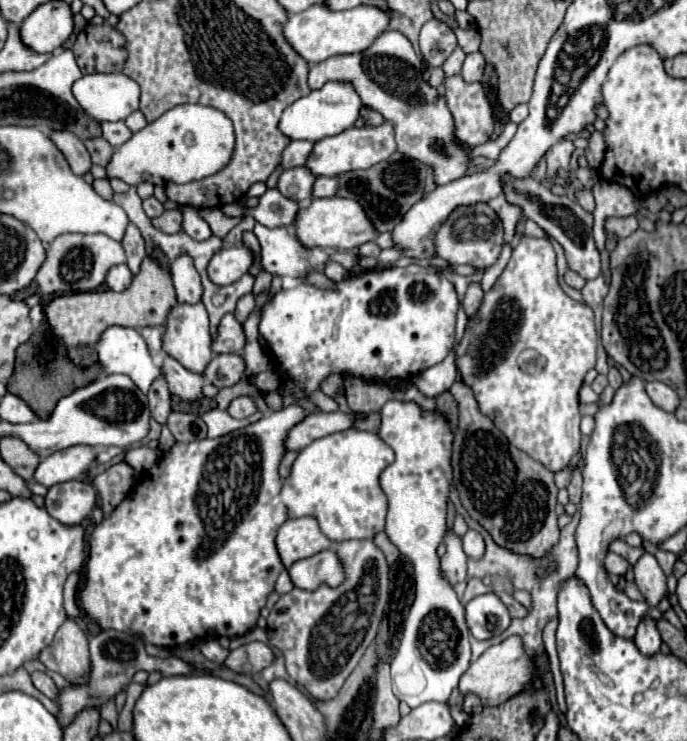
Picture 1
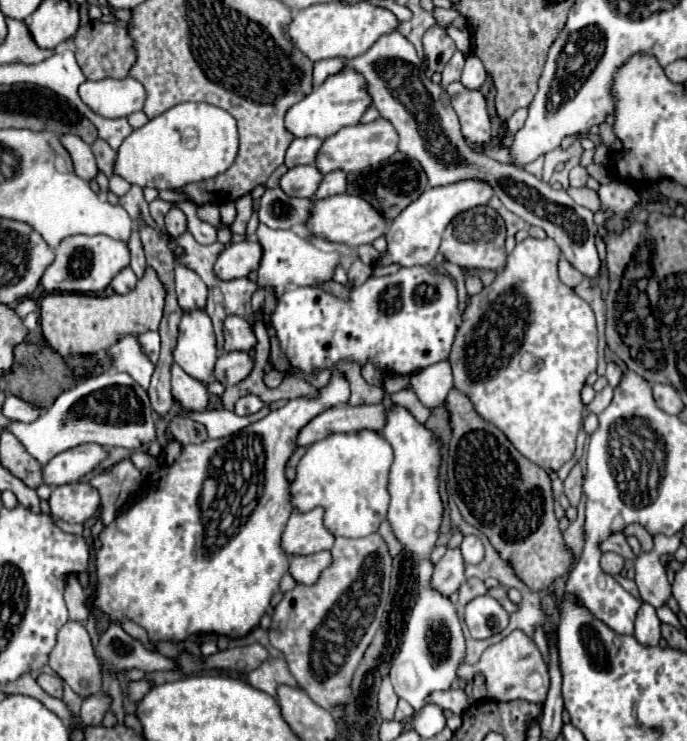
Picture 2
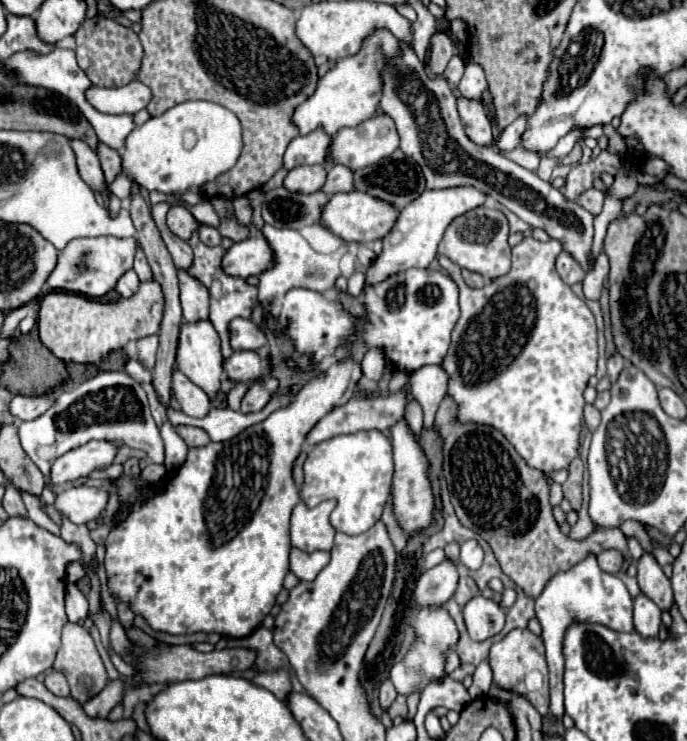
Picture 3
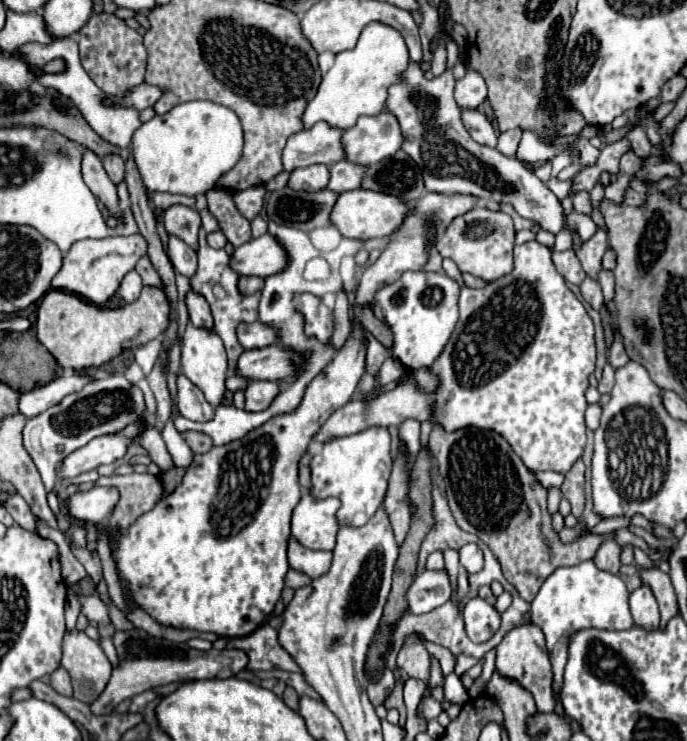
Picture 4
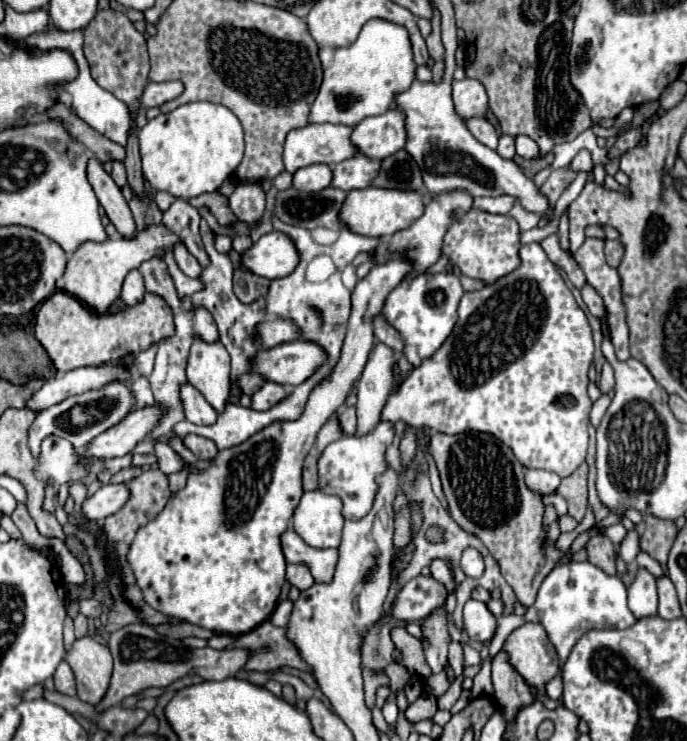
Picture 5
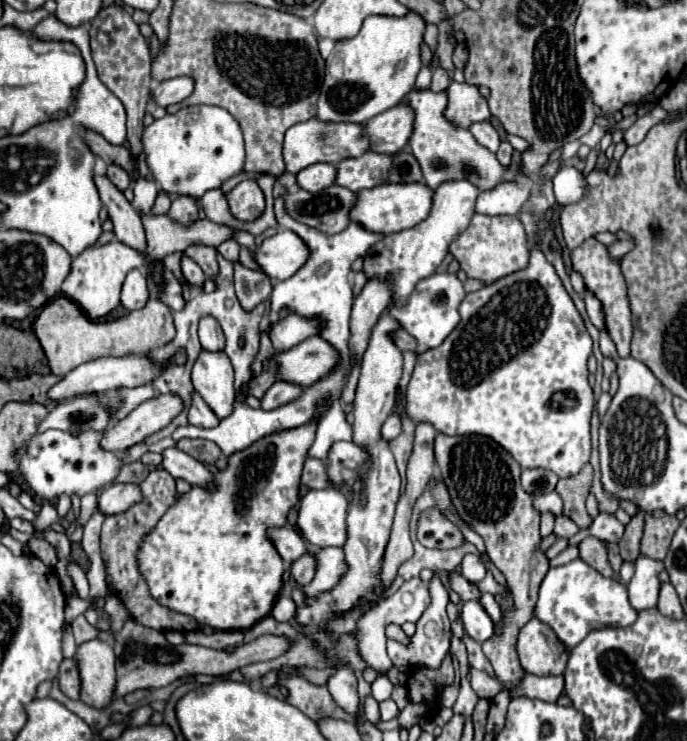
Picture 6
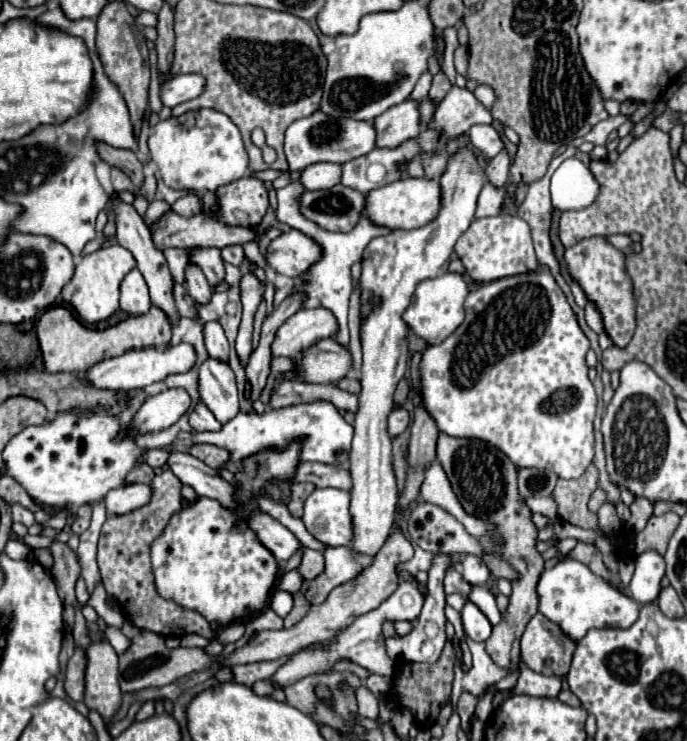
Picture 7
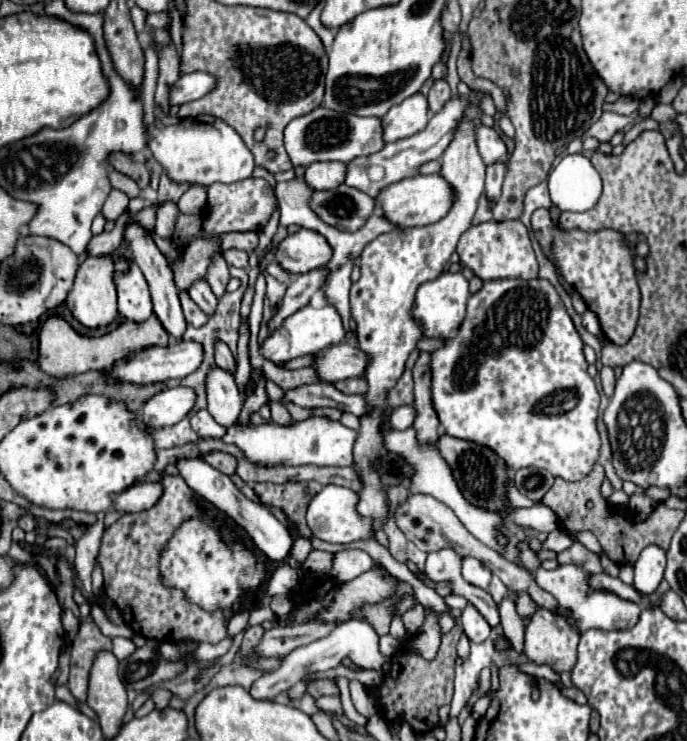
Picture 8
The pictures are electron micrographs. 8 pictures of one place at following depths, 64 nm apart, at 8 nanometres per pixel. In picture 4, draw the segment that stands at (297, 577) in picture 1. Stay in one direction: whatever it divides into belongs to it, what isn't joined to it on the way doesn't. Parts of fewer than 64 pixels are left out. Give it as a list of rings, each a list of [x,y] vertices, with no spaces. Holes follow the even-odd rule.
[[[296,538],[288,540],[288,564],[294,570],[300,570],[312,578],[324,576],[332,564],[332,552],[304,548]]]

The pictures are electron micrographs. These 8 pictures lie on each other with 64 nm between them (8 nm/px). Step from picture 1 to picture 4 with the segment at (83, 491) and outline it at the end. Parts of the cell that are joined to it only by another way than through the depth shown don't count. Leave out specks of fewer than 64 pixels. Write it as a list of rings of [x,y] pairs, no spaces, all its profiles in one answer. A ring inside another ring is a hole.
[[[114,486],[108,488],[92,488],[84,494],[74,494],[70,500],[66,500],[68,512],[82,522],[102,522],[118,504],[120,492]]]

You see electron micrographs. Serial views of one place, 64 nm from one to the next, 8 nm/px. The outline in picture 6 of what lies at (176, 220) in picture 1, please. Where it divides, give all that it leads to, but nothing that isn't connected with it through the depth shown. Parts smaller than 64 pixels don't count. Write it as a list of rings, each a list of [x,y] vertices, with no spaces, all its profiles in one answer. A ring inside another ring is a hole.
[[[178,196],[172,202],[172,208],[170,208],[168,216],[172,216],[172,220],[180,220],[180,224],[192,224],[192,220],[196,220],[196,216],[198,216],[196,198],[192,198],[192,196]],[[192,246],[192,248],[186,248],[184,254],[188,258],[192,258],[208,278],[216,278],[218,274],[218,260],[216,260],[216,248],[208,248],[208,246]]]

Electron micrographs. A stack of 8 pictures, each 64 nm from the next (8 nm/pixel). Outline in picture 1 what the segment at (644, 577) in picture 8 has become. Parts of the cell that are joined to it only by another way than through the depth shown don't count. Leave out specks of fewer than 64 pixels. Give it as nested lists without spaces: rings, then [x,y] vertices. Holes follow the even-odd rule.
[[[642,618],[642,622],[638,624],[634,642],[640,648],[640,652],[644,652],[644,654],[656,654],[660,650],[662,640],[660,640],[660,632],[656,628],[654,618]]]

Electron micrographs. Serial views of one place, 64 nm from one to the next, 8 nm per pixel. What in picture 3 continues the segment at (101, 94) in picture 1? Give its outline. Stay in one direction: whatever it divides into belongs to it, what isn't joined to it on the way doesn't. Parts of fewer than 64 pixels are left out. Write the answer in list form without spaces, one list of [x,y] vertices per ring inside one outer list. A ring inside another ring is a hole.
[[[134,80],[124,88],[96,88],[92,86],[88,92],[88,102],[98,108],[100,112],[108,114],[136,114],[138,110],[146,108],[152,100],[152,90]]]

